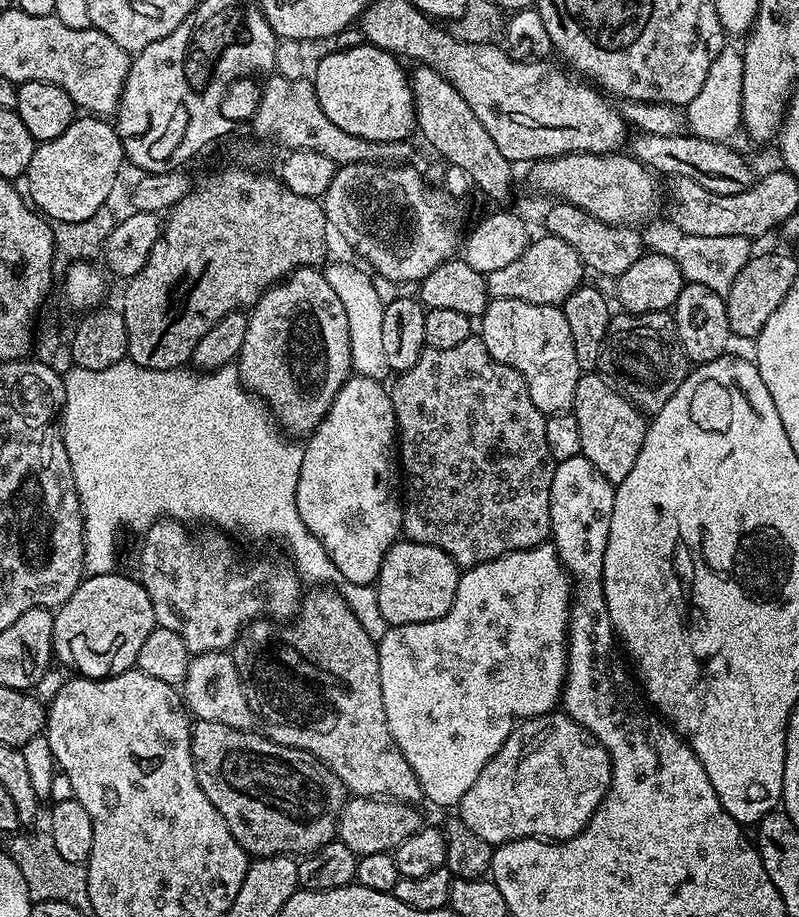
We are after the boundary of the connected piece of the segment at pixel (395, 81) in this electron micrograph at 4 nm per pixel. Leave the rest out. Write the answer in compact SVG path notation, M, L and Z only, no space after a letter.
M367 42L356 48L342 49L329 53L322 58L318 66L314 83L316 97L330 122L334 126L346 130L346 134L354 134L358 138L366 138L373 142L407 141L411 132L417 131L415 100L412 97L412 86L409 73L399 59L390 52L384 52Z

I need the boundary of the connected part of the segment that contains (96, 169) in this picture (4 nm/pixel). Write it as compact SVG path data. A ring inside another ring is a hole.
M95 114L81 115L58 138L37 143L26 173L27 195L49 221L83 222L109 203L114 176L124 161L124 147L115 127Z

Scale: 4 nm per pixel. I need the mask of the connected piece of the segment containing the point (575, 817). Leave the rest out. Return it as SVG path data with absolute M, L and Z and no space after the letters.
M553 710L513 727L474 786L462 794L458 815L478 838L493 846L533 838L559 842L574 838L588 825L611 786L608 751L565 712Z

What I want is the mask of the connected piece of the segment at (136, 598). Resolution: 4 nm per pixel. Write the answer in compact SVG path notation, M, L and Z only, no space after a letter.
M113 570L106 574L98 574L97 576L85 575L79 586L74 590L74 594L70 594L70 598L66 598L66 602L55 609L52 621L54 622L54 630L52 631L52 654L57 661L61 660L68 668L73 668L73 673L79 674L81 677L90 680L104 680L108 676L117 676L123 672L130 672L136 668L136 659L138 658L138 650L142 650L146 638L150 635L150 630L158 627L156 619L154 618L154 606L150 602L150 594L146 594L144 585L140 583L139 579L128 576L119 576L119 571Z

